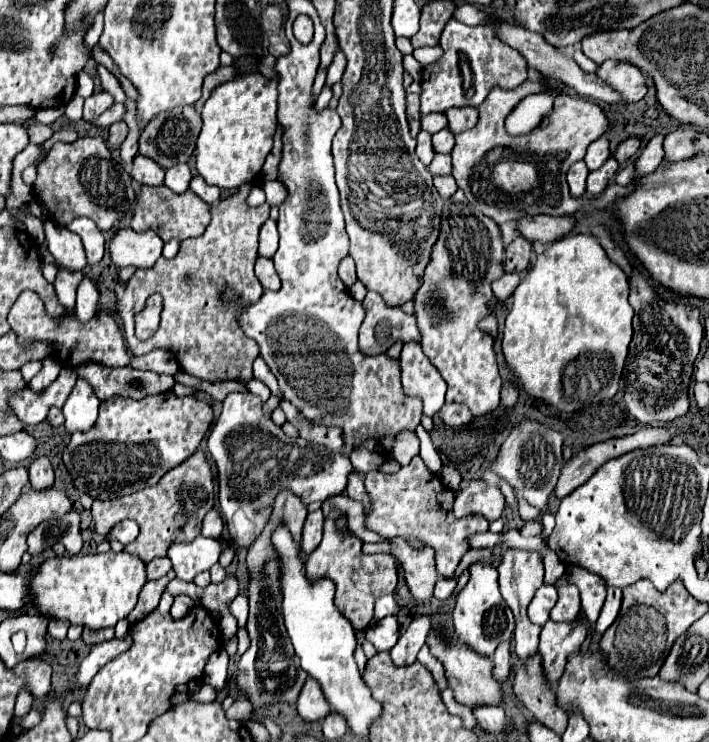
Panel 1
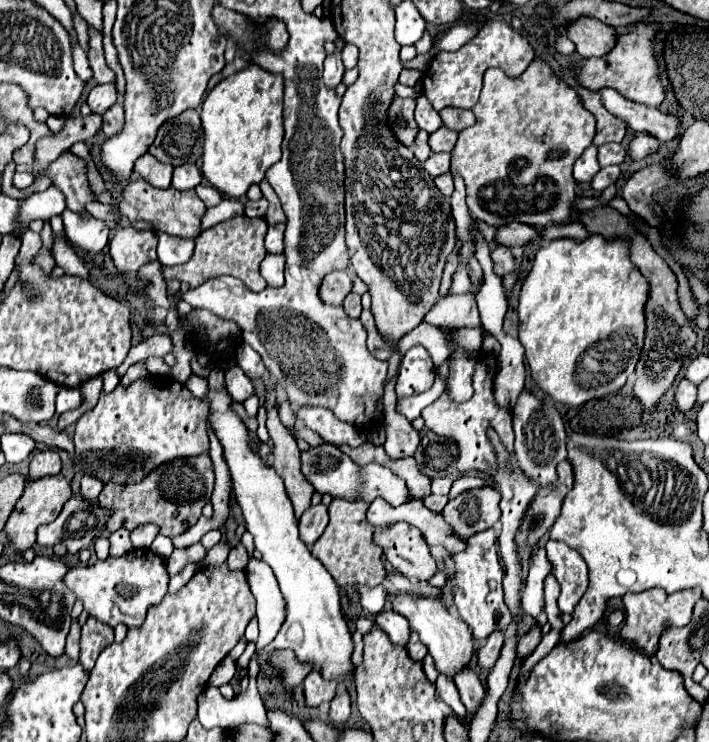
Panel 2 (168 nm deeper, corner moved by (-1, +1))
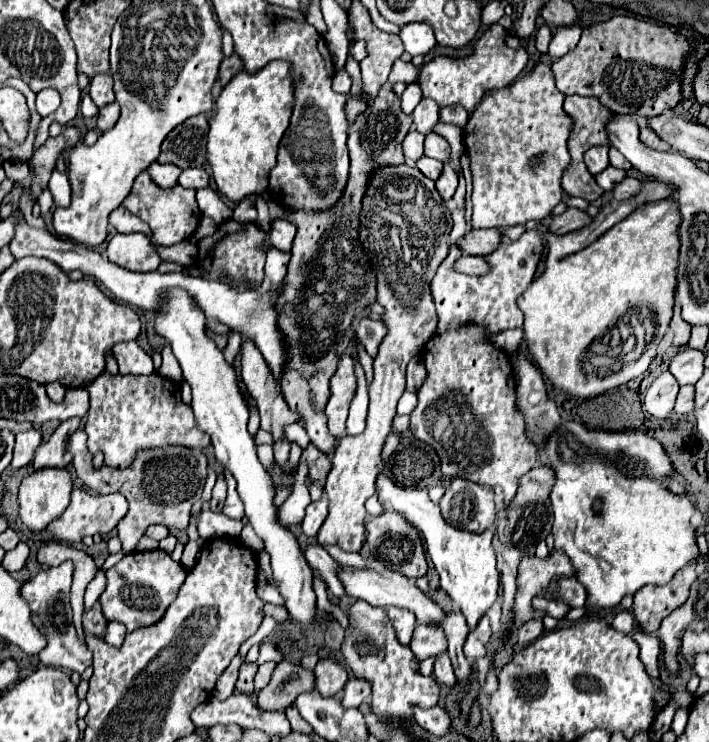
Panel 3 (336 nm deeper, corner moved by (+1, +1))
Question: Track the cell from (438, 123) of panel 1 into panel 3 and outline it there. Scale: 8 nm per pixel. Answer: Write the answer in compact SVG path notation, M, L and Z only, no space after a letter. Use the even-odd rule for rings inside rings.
M423 98L423 100L417 104L417 108L413 110L411 118L413 118L415 130L427 134L427 132L431 132L431 130L435 128L435 124L439 122L439 106L437 106L435 100L431 100L431 98Z

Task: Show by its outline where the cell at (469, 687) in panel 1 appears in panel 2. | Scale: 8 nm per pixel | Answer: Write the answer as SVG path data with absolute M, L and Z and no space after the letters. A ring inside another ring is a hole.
M395 594L391 600L391 606L397 614L405 616L411 622L411 630L419 634L421 642L427 646L429 654L435 660L435 666L439 672L445 672L447 676L457 674L459 670L467 668L475 654L475 644L473 636L469 632L469 626L461 622L457 616L453 616L447 606L441 602L441 598L427 598L427 596L417 596L417 594Z

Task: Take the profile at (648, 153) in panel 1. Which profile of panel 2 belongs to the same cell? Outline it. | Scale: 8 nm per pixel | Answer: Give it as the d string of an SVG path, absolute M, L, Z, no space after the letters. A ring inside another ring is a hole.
M539 58L533 60L533 64L529 64L529 68L519 78L509 78L509 76L505 76L503 70L489 68L485 72L481 98L475 104L473 114L475 114L477 122L471 128L465 128L463 132L459 132L457 146L451 152L451 172L459 172L463 176L463 180L465 180L465 186L467 186L467 206L469 206L471 214L477 216L479 220L483 220L485 224L495 226L495 228L499 228L503 224L509 224L509 222L521 222L521 224L529 224L529 226L547 226L547 224L567 222L571 218L571 214L573 214L571 202L575 200L575 180L573 180L573 174L571 174L573 172L573 164L577 162L577 158L583 154L583 150L591 144L591 140L595 136L595 118L593 118L591 112L587 112L581 106L581 100L579 100L577 92L569 84L559 80L557 74L551 70L551 66L547 62L543 62L543 60L539 60Z

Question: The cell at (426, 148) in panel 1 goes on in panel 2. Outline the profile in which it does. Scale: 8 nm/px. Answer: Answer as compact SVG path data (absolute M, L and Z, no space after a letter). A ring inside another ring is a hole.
M419 130L417 138L415 138L415 142L413 142L413 154L415 154L417 160L421 160L421 162L427 160L429 154L431 154L431 148L427 146L427 138L429 138L429 134L423 132L423 130Z

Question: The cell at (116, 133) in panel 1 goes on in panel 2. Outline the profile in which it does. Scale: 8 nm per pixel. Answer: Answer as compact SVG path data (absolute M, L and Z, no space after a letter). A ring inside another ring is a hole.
M117 102L113 104L113 108L109 108L105 114L103 114L103 132L107 138L119 134L123 128L123 106Z

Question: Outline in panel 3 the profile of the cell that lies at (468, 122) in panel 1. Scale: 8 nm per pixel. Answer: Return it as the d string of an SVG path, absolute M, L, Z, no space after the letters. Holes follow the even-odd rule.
M459 106L441 108L439 116L441 116L441 122L445 122L445 124L455 124L455 126L459 126L459 128L465 128L465 124L469 122L469 112L467 112L465 108L459 108Z

